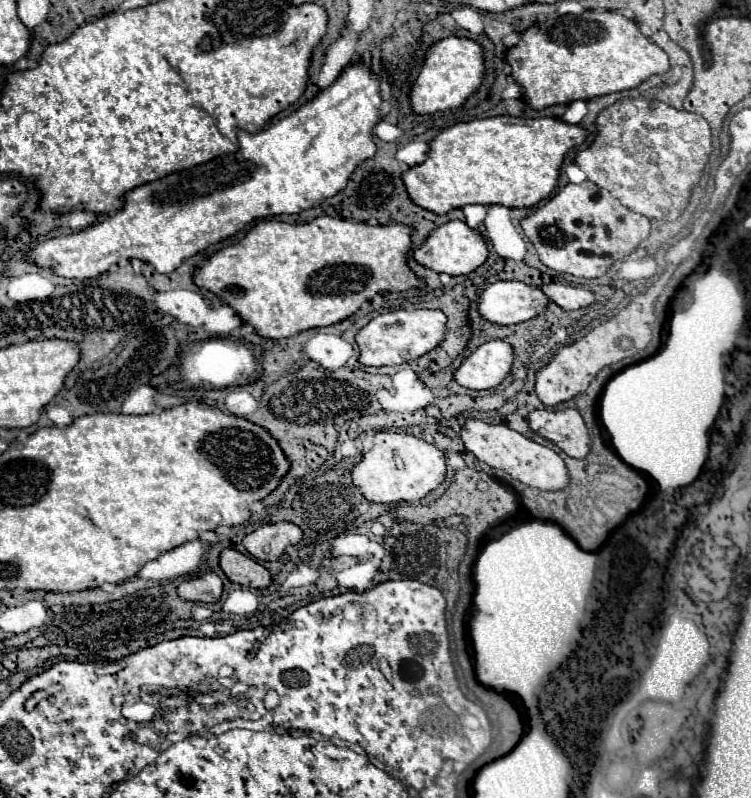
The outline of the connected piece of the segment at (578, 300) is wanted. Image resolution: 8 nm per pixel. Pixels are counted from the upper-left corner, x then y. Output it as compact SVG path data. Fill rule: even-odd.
M544 284L542 292L560 308L564 310L578 310L594 302L594 294L590 290L584 290L580 286L568 286L568 284Z

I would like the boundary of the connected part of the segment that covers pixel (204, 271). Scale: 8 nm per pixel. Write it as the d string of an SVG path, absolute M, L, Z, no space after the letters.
M320 216L308 224L264 220L242 240L214 252L194 274L198 288L210 290L262 338L288 338L316 326L332 326L352 316L374 294L422 286L406 266L410 228L370 226Z

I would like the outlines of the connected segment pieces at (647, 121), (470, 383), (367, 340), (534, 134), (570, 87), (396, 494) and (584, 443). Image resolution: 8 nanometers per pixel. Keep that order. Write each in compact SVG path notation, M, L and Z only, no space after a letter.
M622 98L598 114L596 128L598 134L594 142L580 150L574 158L576 166L588 176L588 180L612 192L612 196L616 196L626 208L644 214L650 220L676 220L688 206L690 192L698 184L700 172L712 152L708 122L700 114L676 110L658 100L650 102L640 98Z
M490 340L480 344L468 354L454 372L454 380L472 390L496 388L512 366L512 346L502 340Z
M394 310L372 318L356 334L356 344L360 348L358 362L364 366L390 366L404 364L420 358L422 354L436 348L446 332L446 316L442 310Z
M496 116L472 122L454 124L438 132L426 152L426 160L412 166L404 172L402 180L410 200L428 208L436 214L446 214L452 208L462 208L466 204L502 204L508 208L528 208L548 198L558 182L560 164L570 148L576 148L584 142L586 130L562 122L560 118L512 118Z
M584 10L582 14L568 14L560 18L546 18L532 24L522 32L522 40L506 52L506 64L512 68L512 80L522 88L522 100L532 110L546 106L568 104L574 100L590 100L610 92L630 90L644 82L648 76L664 74L670 64L666 52L650 42L638 28L636 22L606 10Z
M380 430L374 434L374 446L352 468L352 484L370 502L416 502L430 490L438 488L446 476L446 456L434 444L428 444L410 434Z
M576 408L534 410L528 414L528 424L540 436L556 436L548 440L572 458L584 458L590 450L590 434Z

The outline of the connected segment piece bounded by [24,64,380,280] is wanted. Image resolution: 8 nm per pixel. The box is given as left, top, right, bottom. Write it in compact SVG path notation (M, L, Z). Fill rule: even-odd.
M352 64L342 70L336 82L320 92L314 100L302 104L290 116L278 124L248 134L240 130L240 150L222 158L214 158L206 164L194 166L190 170L174 172L162 180L138 186L124 196L124 206L116 214L104 216L104 222L94 222L92 226L68 234L44 240L28 250L26 262L40 268L48 268L62 278L90 280L108 272L110 266L120 260L142 260L156 268L160 274L170 274L186 258L206 250L224 238L242 232L248 224L258 218L278 216L278 214L298 214L302 210L314 208L326 198L344 190L354 168L372 158L376 152L372 130L380 120L380 76L374 76L372 68L364 64Z

